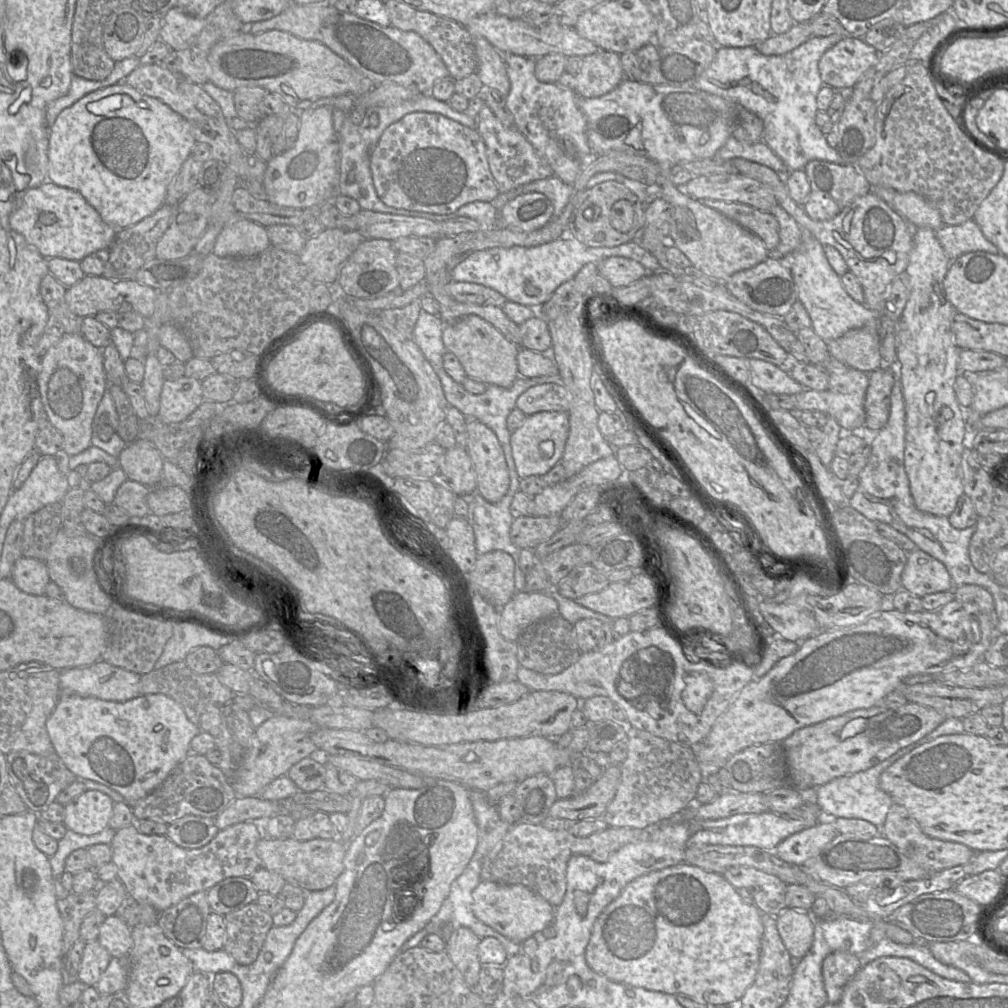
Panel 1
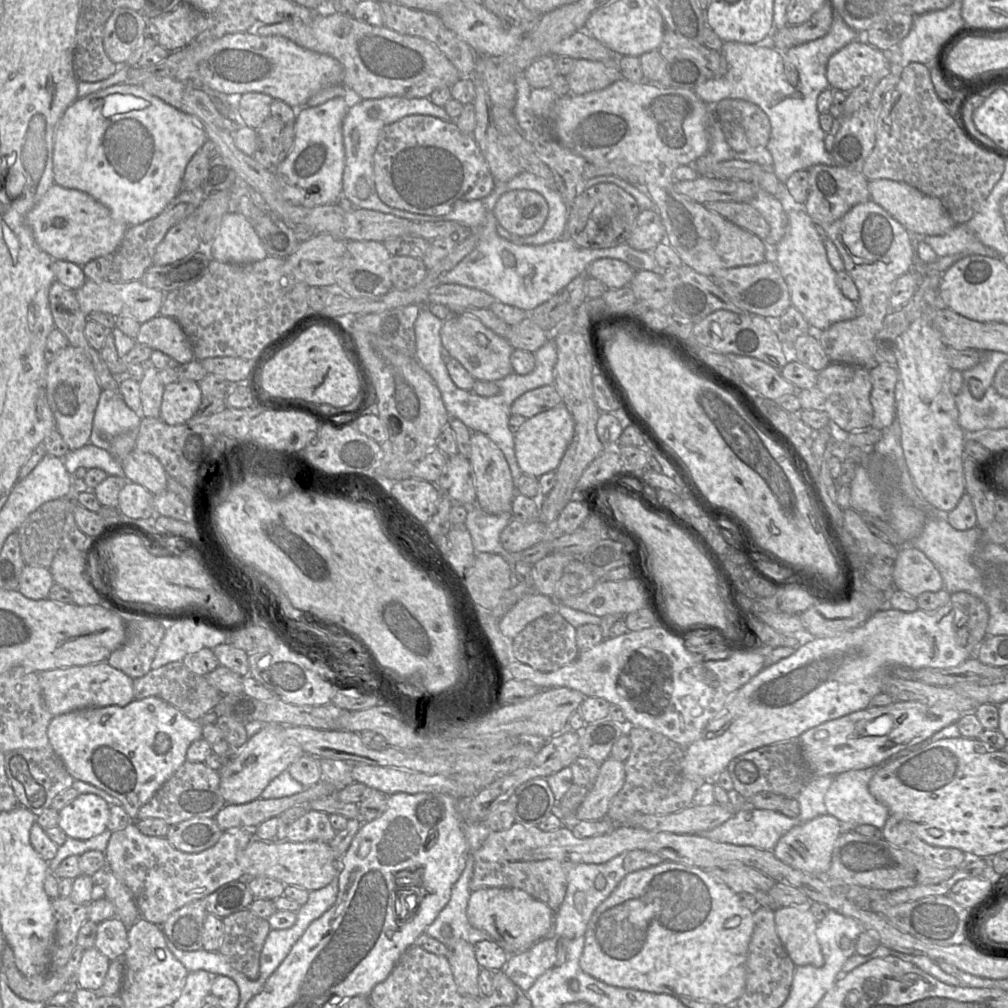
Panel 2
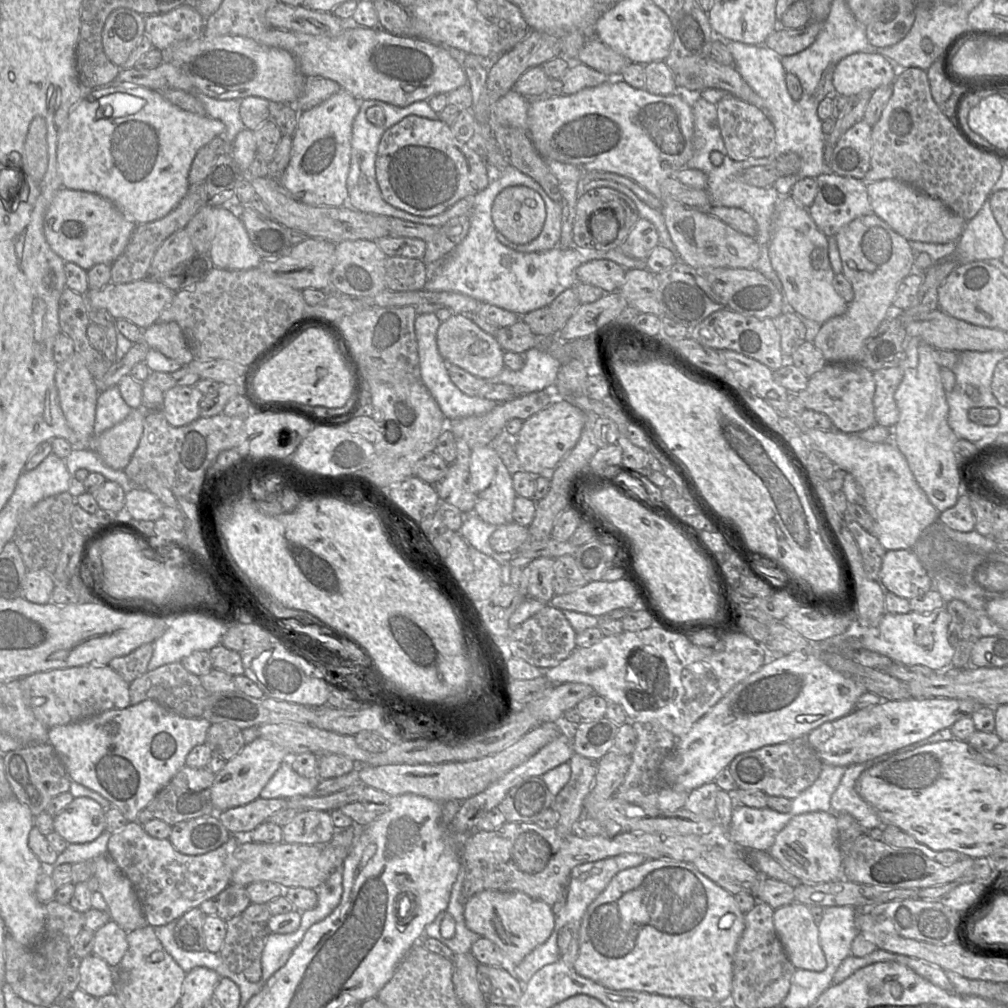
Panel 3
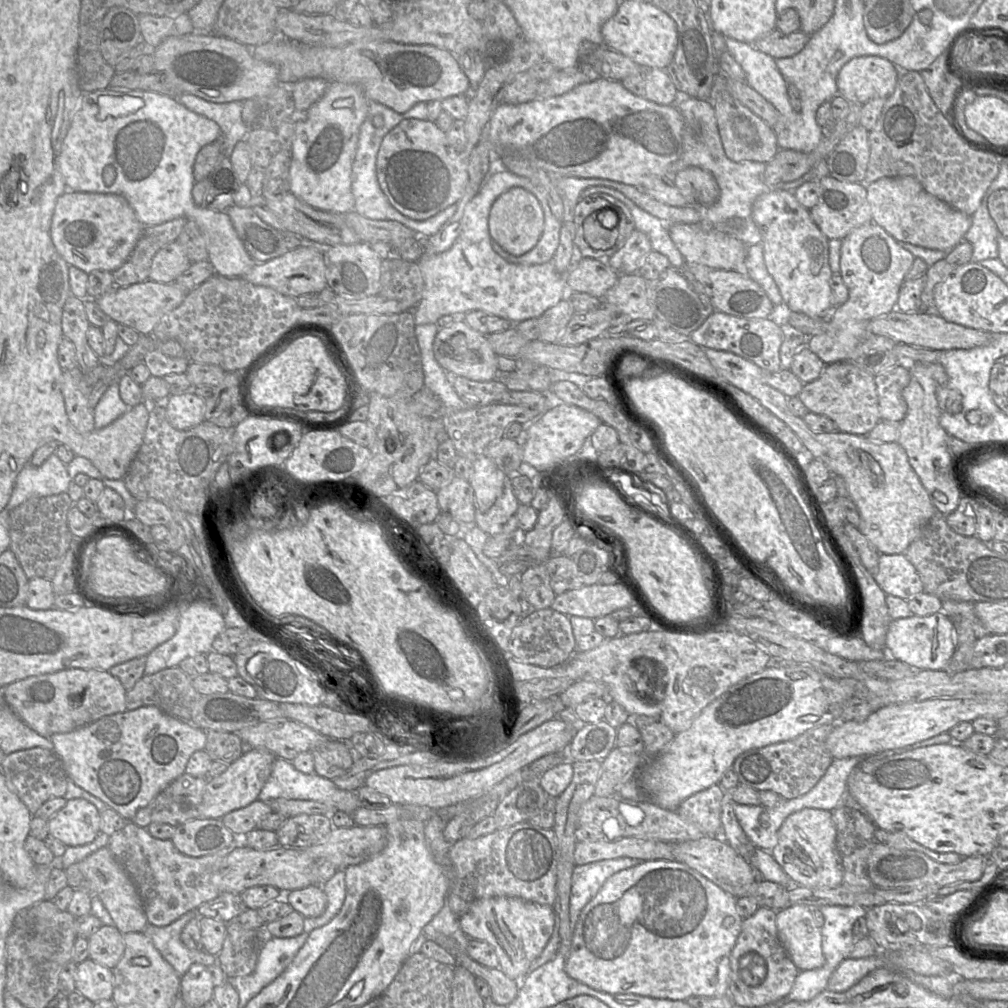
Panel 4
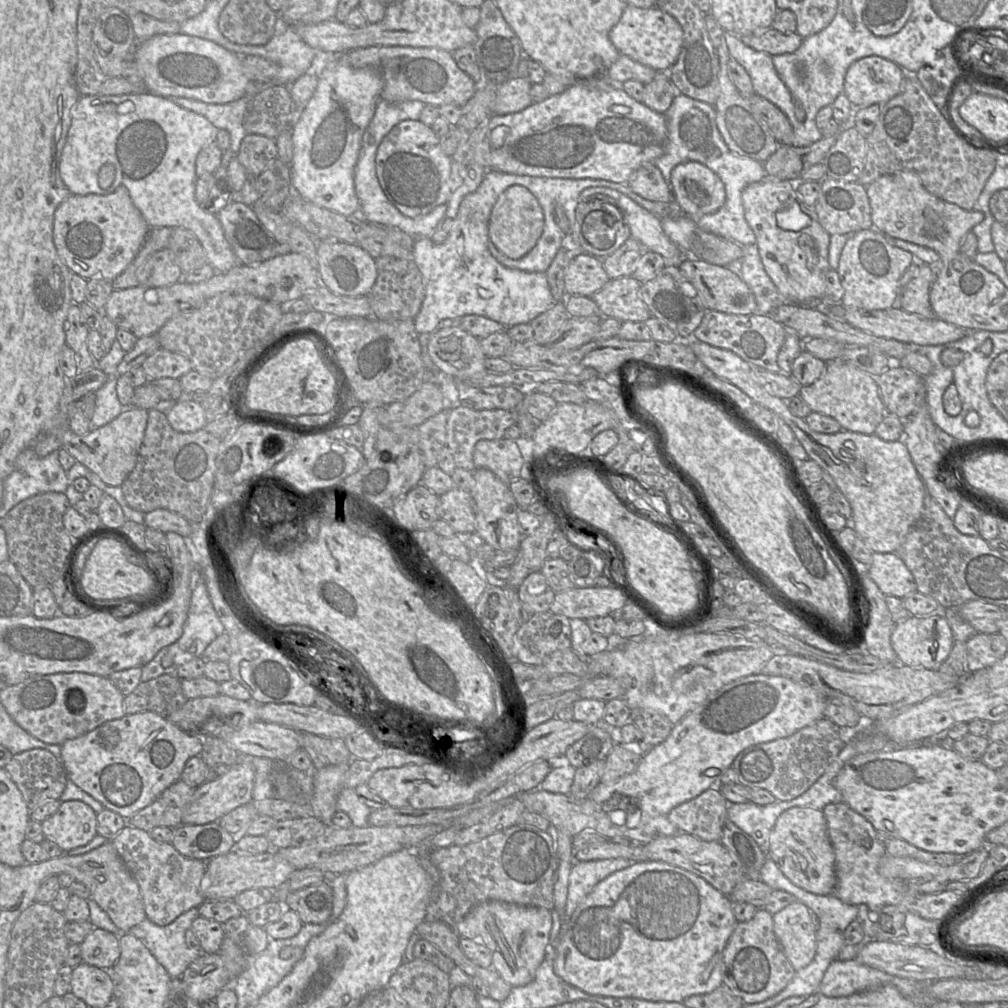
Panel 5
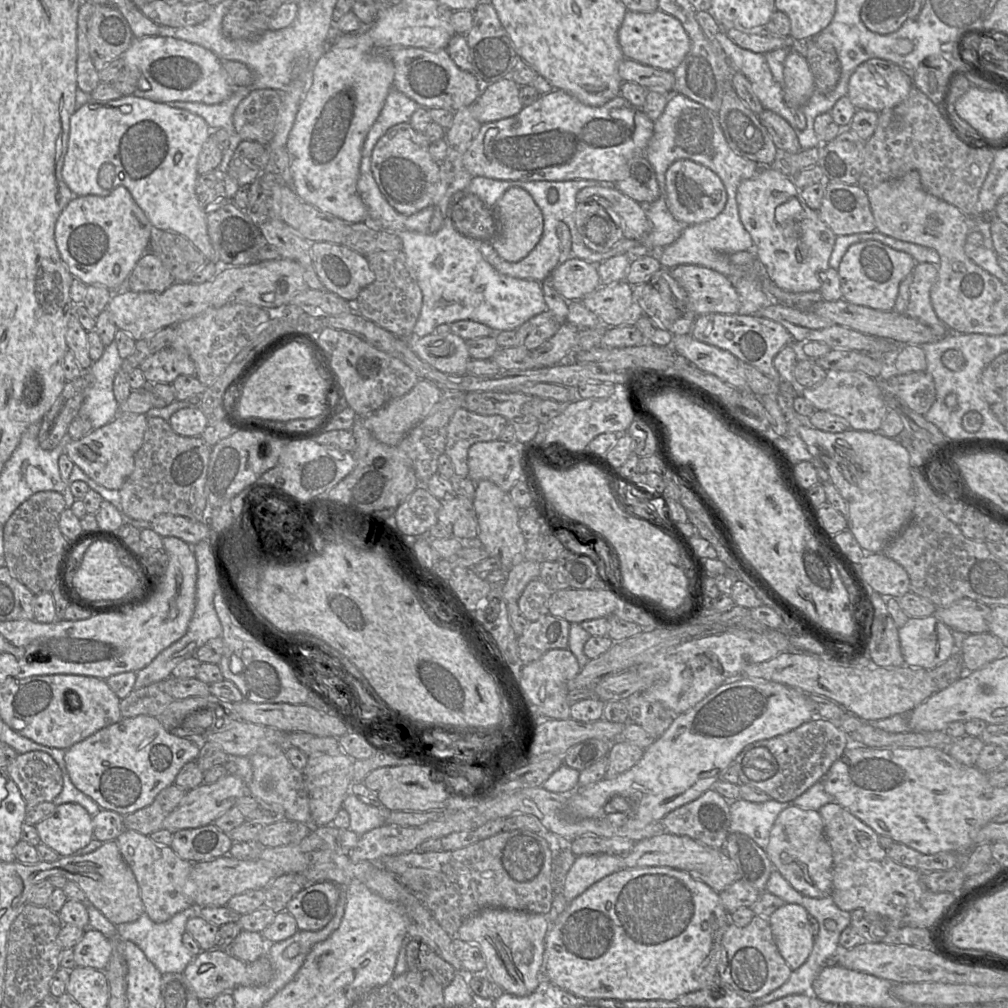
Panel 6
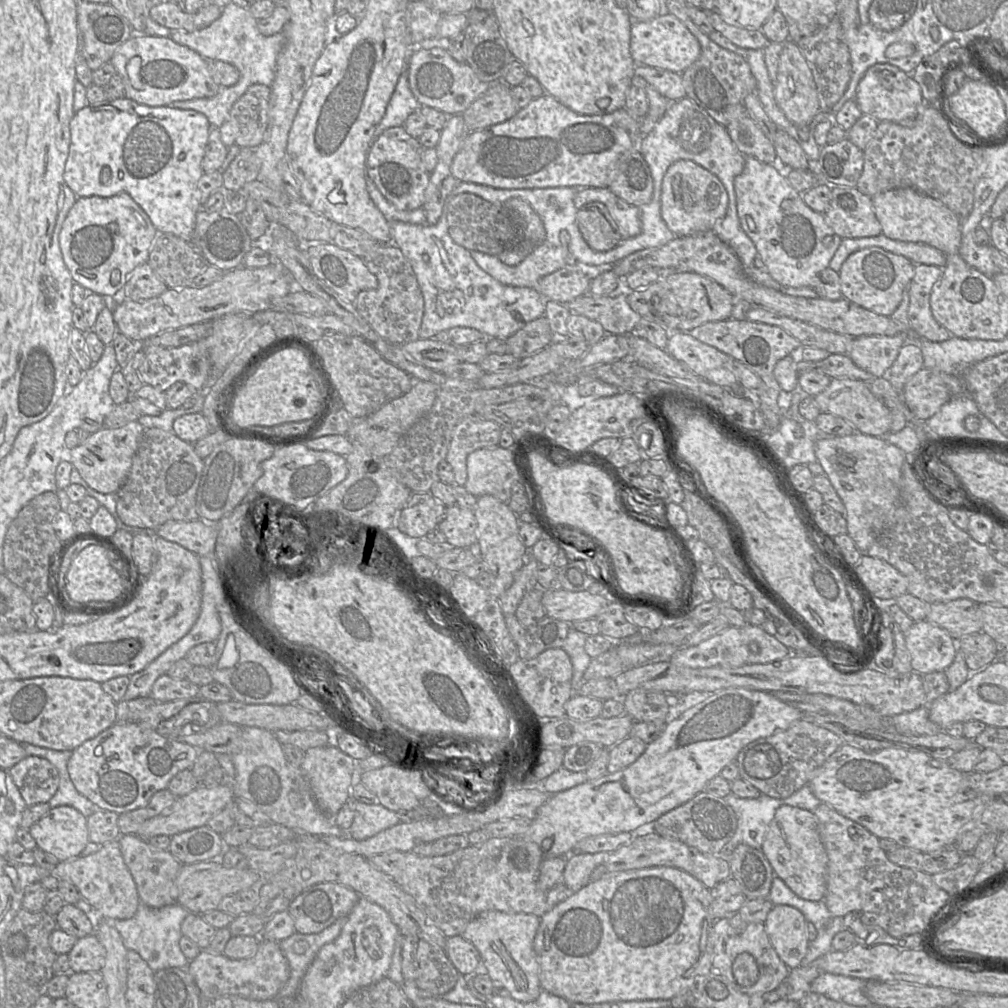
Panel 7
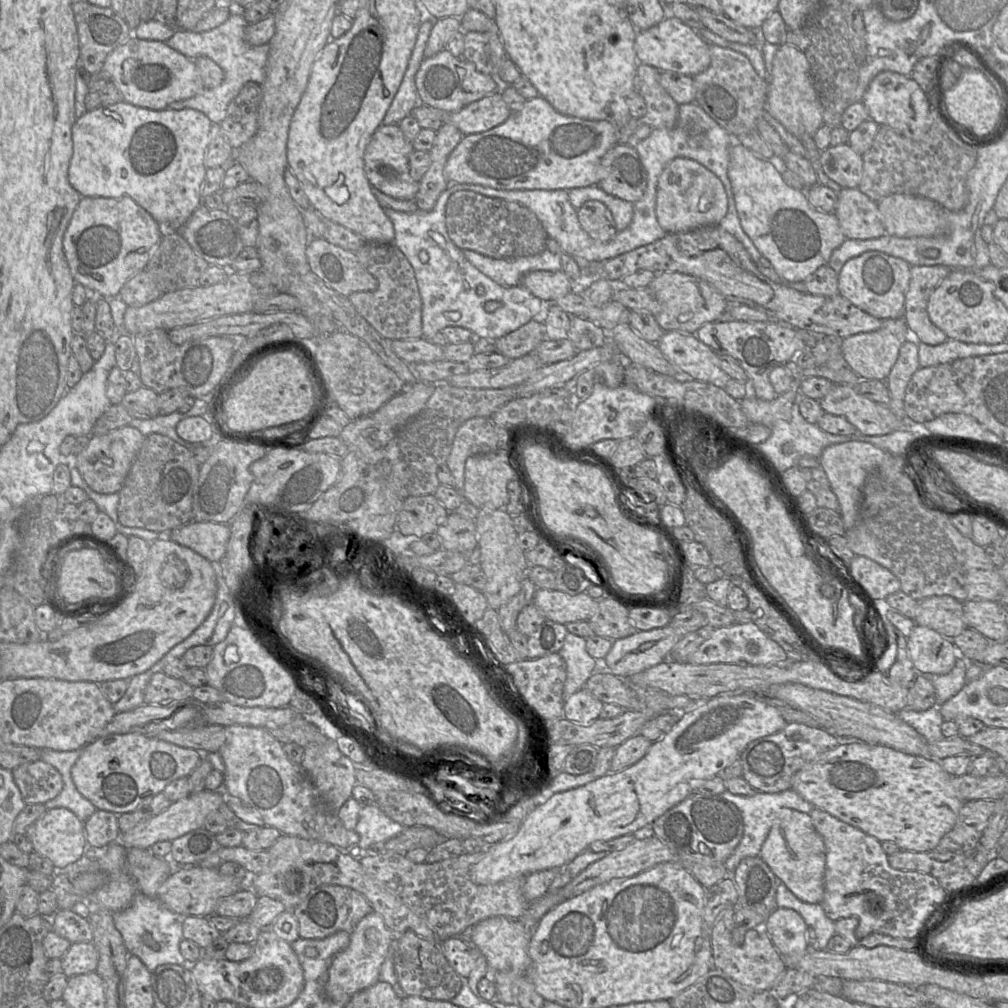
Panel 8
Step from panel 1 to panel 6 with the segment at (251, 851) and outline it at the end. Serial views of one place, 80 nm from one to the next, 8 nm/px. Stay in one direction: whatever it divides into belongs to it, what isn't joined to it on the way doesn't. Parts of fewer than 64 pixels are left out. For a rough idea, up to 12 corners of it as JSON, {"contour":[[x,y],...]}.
{"contour":[[124,829],[115,841],[144,912],[165,922],[194,906],[193,863]]}

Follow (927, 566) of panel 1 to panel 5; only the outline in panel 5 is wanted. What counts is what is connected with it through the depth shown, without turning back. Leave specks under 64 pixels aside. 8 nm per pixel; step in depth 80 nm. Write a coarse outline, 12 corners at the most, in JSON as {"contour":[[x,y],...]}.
{"contour":[[873,552],[866,574],[885,595],[917,591],[895,552]]}

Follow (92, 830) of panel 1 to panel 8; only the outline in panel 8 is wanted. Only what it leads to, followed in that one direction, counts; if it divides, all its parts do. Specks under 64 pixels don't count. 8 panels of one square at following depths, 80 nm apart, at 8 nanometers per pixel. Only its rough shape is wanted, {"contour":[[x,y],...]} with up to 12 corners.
{"contour":[[63,807],[28,827],[34,851],[55,870],[88,847],[83,821]]}

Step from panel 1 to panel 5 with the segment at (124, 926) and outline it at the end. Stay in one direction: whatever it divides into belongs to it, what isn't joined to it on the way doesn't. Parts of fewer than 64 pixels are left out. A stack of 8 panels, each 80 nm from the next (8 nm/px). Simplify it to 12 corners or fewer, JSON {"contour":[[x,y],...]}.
{"contour":[[101,928],[79,944],[82,962],[111,970],[119,935]]}

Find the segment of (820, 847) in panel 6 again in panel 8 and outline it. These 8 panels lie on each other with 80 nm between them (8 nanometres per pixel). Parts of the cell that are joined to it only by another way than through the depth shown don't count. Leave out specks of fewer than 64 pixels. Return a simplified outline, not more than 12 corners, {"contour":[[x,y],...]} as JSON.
{"contour":[[781,808],[761,859],[801,901],[824,897],[810,814]]}

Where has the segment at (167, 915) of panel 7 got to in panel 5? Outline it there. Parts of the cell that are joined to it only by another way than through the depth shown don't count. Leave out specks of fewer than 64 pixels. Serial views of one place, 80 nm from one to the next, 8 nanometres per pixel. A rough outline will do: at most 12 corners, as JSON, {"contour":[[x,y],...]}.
{"contour":[[198,907],[166,926],[148,918],[127,933],[140,939],[170,977],[179,978],[201,954],[185,932]]}

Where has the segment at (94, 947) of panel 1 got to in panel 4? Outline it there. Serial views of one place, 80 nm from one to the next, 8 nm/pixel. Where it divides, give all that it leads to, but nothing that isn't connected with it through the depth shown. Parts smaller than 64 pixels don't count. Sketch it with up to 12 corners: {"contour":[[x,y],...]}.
{"contour":[[88,958],[75,988],[93,1003],[111,999],[113,971]]}

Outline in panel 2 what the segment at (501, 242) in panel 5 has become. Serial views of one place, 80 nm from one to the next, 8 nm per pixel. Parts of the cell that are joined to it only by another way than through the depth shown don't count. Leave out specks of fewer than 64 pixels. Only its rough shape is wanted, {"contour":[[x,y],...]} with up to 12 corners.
{"contour":[[532,190],[504,193],[498,224],[520,237],[536,234],[547,201]]}

